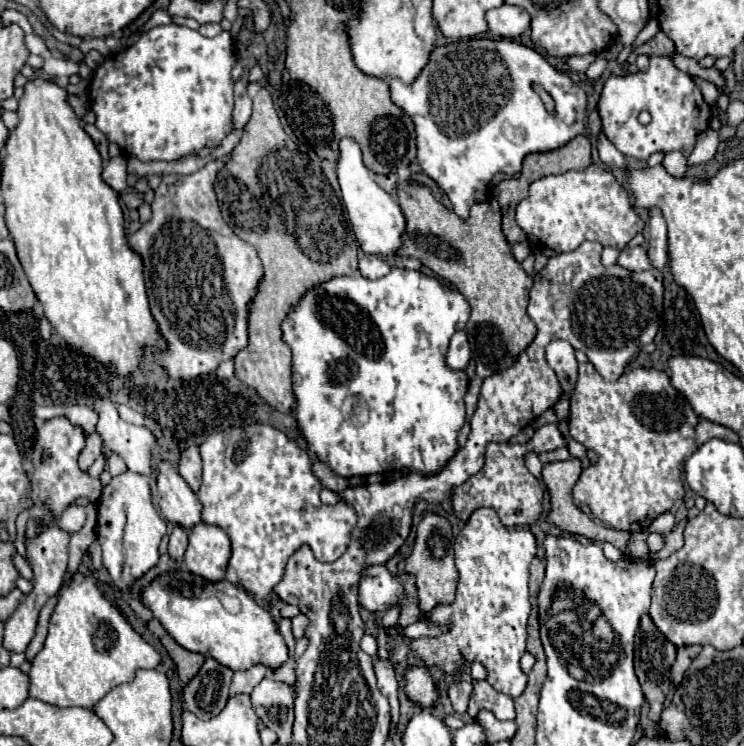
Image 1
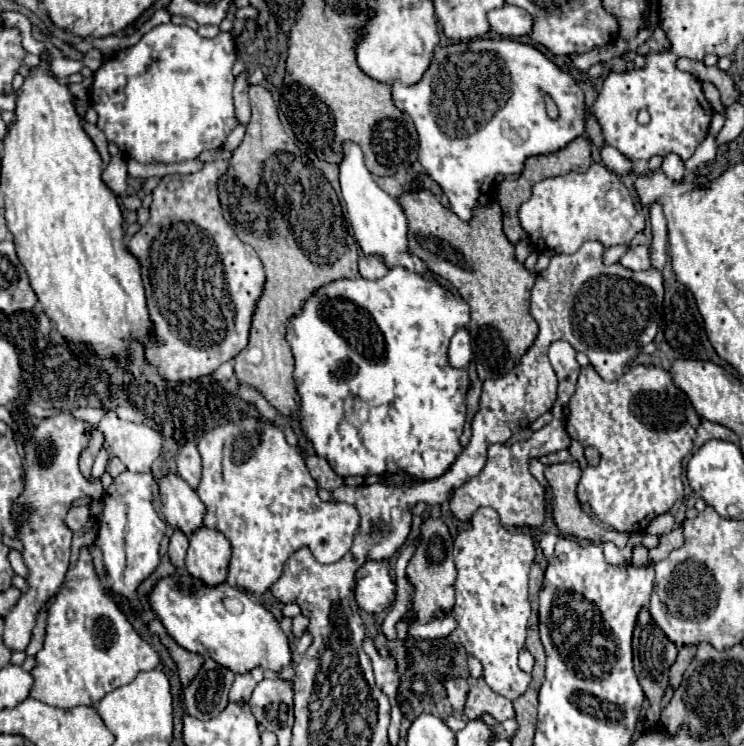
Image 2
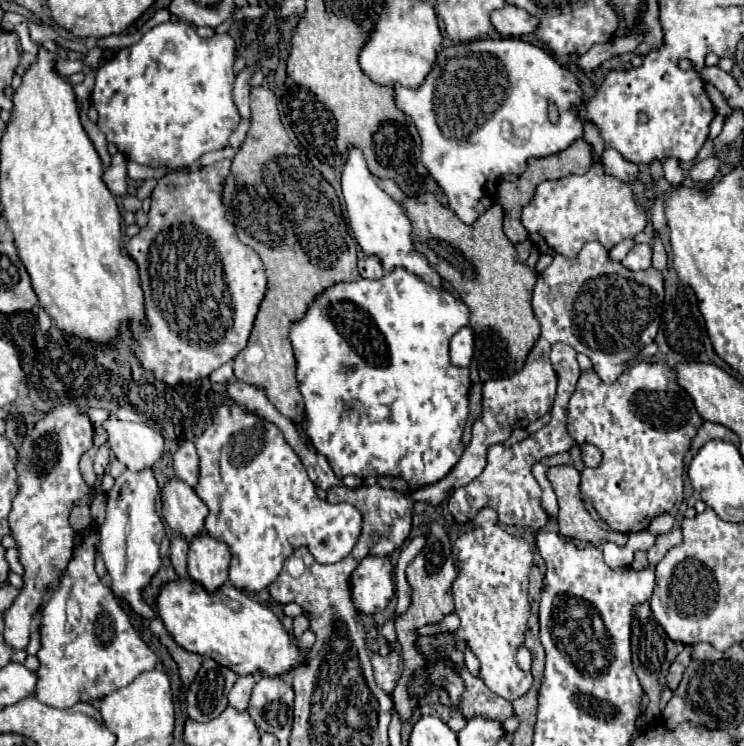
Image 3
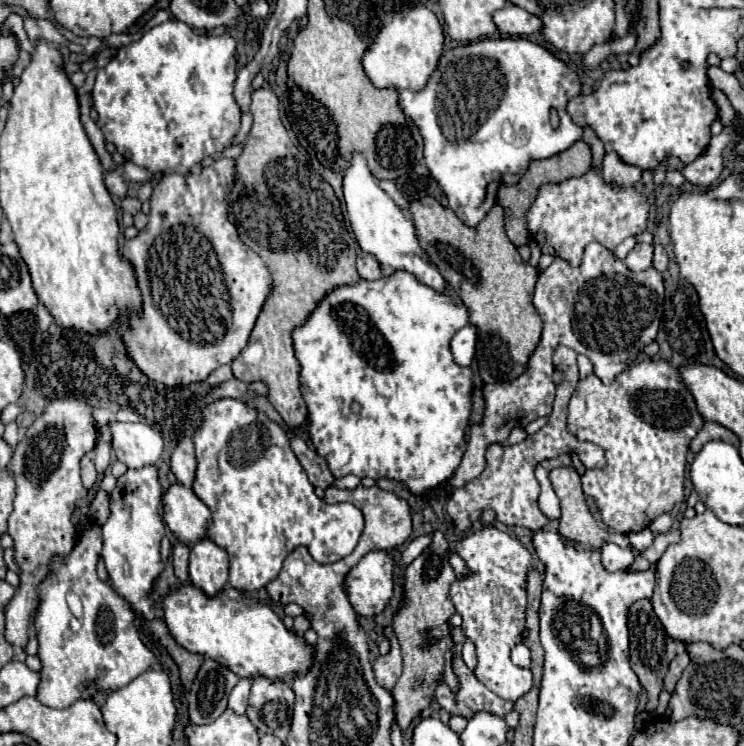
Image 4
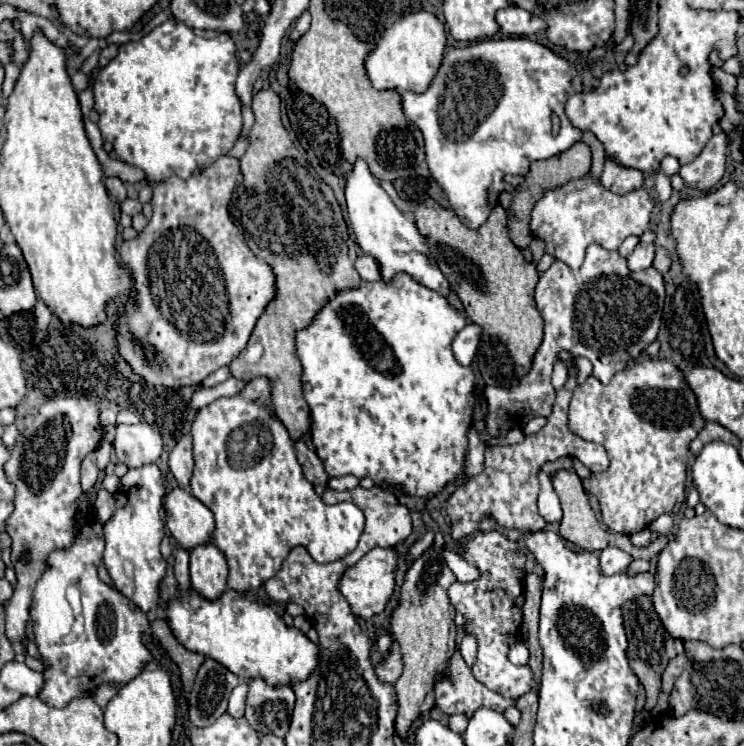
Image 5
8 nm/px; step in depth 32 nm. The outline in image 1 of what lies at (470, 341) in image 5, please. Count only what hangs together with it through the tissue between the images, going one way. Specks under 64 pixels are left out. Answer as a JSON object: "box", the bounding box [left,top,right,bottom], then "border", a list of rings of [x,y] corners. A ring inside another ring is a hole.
{"box":[448,332,470,370],"border":[[[456,332],[450,340],[448,346],[448,368],[452,370],[464,370],[468,360],[470,360],[470,346],[468,346],[468,336],[466,332]]]}

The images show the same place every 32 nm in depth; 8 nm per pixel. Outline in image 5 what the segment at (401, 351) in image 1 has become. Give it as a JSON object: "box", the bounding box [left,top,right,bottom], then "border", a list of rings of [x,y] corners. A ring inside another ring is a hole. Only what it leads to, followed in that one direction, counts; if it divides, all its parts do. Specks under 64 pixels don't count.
{"box":[296,272,474,498],"border":[[[400,272],[390,282],[384,282],[384,280],[362,282],[360,288],[348,288],[344,292],[336,292],[336,296],[332,296],[332,300],[328,300],[320,308],[320,312],[316,312],[316,316],[312,318],[312,322],[306,328],[296,330],[296,354],[302,362],[302,390],[304,390],[304,398],[306,398],[308,406],[310,406],[310,418],[312,418],[312,430],[310,430],[312,444],[316,446],[316,452],[324,460],[326,472],[332,478],[346,476],[346,474],[354,474],[356,478],[368,476],[376,482],[376,486],[380,486],[382,482],[388,482],[388,484],[400,486],[410,496],[432,498],[438,492],[442,492],[442,488],[448,486],[462,472],[462,464],[464,464],[466,450],[468,450],[466,434],[472,424],[474,372],[470,366],[462,366],[454,360],[450,344],[452,344],[454,336],[466,324],[468,324],[468,320],[466,320],[464,310],[454,308],[448,302],[448,298],[422,286],[412,276]]]}

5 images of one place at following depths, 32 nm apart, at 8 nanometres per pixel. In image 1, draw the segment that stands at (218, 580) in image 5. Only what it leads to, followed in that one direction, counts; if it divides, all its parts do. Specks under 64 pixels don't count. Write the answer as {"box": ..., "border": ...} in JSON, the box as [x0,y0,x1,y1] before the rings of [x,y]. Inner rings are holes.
{"box":[184,524,230,582],"border":[[[196,524],[188,534],[188,548],[184,554],[184,566],[210,582],[218,582],[226,576],[230,556],[230,540],[222,528],[214,524]]]}

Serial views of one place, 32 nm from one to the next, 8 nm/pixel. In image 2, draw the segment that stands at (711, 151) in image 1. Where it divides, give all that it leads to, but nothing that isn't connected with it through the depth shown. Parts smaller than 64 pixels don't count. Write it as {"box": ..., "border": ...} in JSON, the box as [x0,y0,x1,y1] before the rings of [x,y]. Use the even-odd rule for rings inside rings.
{"box":[685,133,717,171],"border":[[[708,133],[693,156],[685,162],[685,168],[693,171],[700,165],[713,161],[717,153],[716,138]]]}

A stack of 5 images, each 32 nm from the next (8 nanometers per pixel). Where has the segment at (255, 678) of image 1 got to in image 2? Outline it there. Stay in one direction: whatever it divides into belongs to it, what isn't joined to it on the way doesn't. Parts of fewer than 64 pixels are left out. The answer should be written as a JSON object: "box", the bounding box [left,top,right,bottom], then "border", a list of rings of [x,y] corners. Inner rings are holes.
{"box":[230,668,264,702],"border":[[[254,668],[244,674],[236,674],[234,684],[230,688],[230,700],[232,702],[244,702],[250,698],[254,686],[264,678],[264,668]]]}

